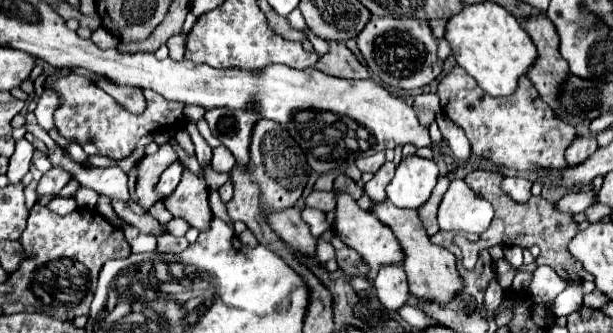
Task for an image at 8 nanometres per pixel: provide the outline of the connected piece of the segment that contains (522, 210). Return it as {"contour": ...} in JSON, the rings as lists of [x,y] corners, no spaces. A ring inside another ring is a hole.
{"contour":[[[473,170],[465,176],[465,182],[469,184],[469,188],[481,198],[485,198],[487,202],[491,202],[491,206],[495,208],[495,218],[491,226],[485,230],[485,234],[479,236],[479,242],[477,242],[479,248],[491,248],[495,244],[499,246],[517,244],[521,248],[529,248],[531,244],[537,244],[541,248],[541,254],[537,258],[539,266],[541,264],[551,266],[563,280],[567,280],[565,274],[571,274],[569,280],[583,280],[583,278],[593,280],[593,276],[583,270],[581,262],[577,262],[567,250],[569,240],[573,238],[573,234],[577,234],[577,224],[571,220],[571,214],[557,212],[553,204],[541,196],[531,196],[531,200],[525,204],[513,202],[507,194],[503,194],[501,180],[503,180],[503,174],[495,170]]]}

